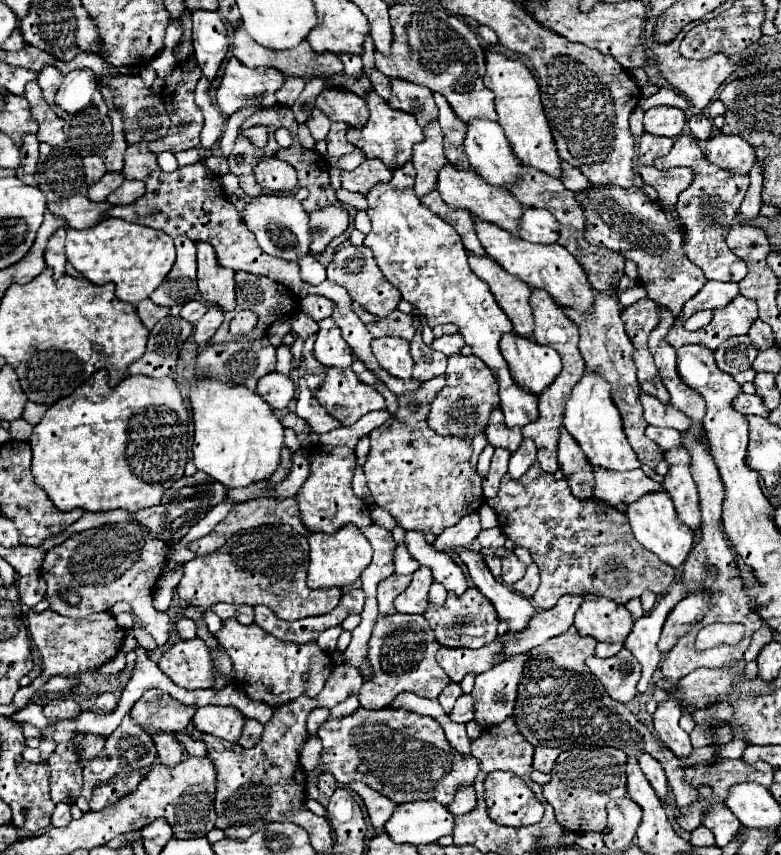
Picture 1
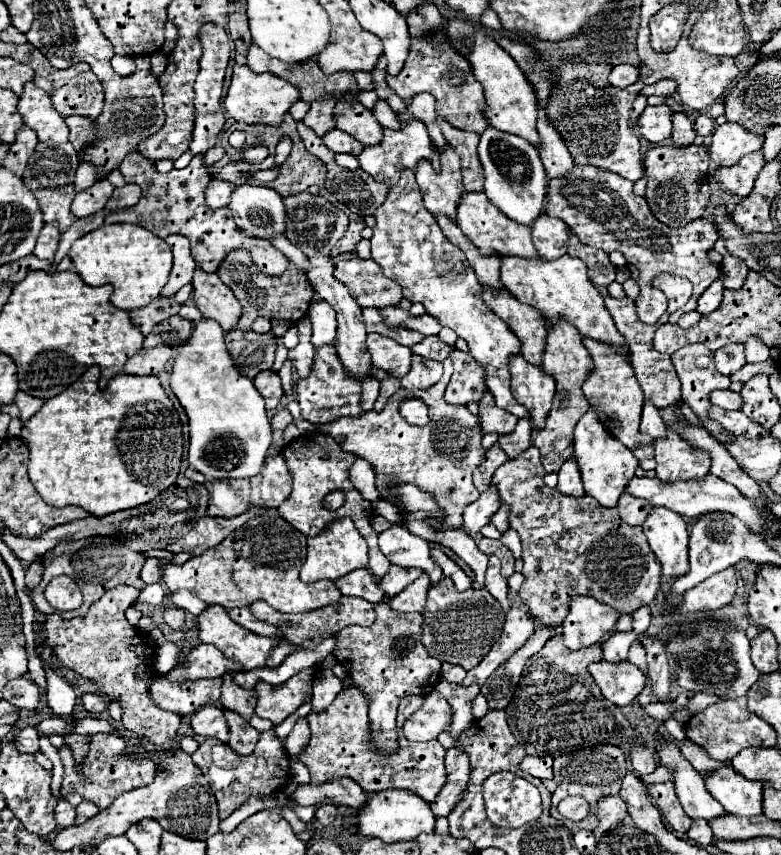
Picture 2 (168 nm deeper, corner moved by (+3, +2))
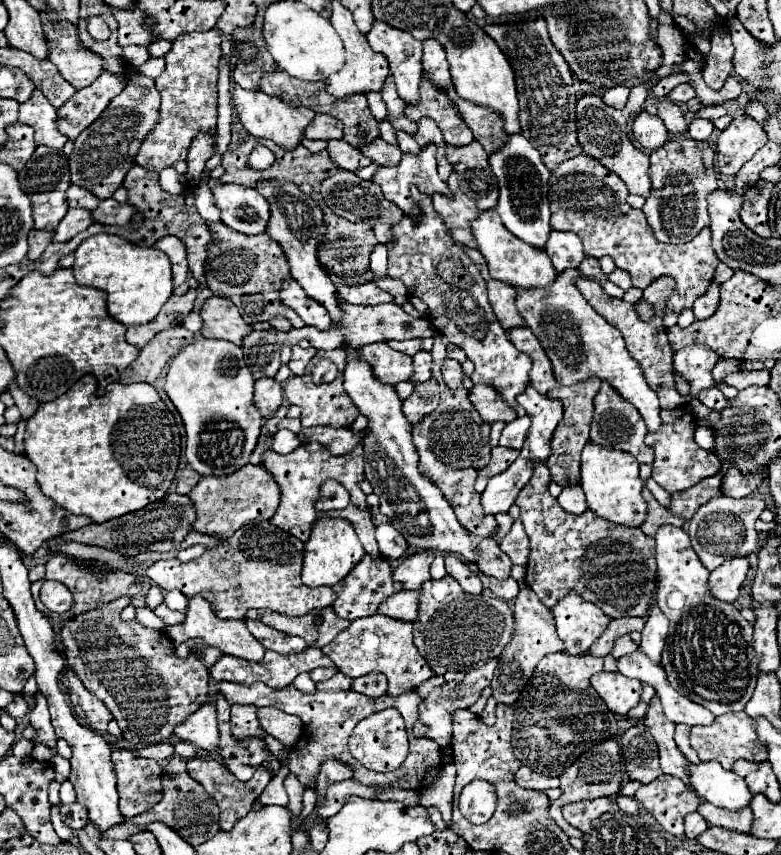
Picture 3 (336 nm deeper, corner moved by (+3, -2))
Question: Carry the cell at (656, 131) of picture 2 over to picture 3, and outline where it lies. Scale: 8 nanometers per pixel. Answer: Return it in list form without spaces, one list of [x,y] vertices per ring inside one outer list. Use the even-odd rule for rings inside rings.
[[[642,110],[634,118],[634,122],[632,122],[632,134],[634,134],[636,142],[642,148],[648,148],[648,150],[656,150],[656,148],[664,146],[666,140],[668,140],[668,130],[666,130],[664,122],[658,116],[648,114],[646,110]]]

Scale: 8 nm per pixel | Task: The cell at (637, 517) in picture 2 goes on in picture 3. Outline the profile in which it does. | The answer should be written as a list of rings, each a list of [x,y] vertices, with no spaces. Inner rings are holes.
[[[642,488],[642,496],[644,496],[646,504],[648,504],[648,518],[646,518],[644,526],[642,526],[642,532],[644,532],[646,536],[654,536],[656,530],[658,530],[660,526],[664,526],[664,524],[684,526],[686,520],[680,518],[680,516],[672,516],[672,514],[668,512],[668,508],[660,506],[660,504],[656,502],[656,498],[650,494],[648,488]]]

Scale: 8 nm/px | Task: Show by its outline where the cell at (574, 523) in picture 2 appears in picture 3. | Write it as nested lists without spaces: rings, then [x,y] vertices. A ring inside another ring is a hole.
[[[544,464],[534,466],[534,476],[520,490],[516,504],[520,506],[520,516],[530,538],[530,558],[526,564],[526,584],[538,594],[538,598],[552,608],[568,592],[580,594],[584,600],[596,604],[608,618],[622,616],[646,616],[652,604],[652,590],[656,586],[656,558],[654,540],[646,536],[640,528],[628,528],[612,524],[592,510],[582,516],[572,516],[560,508],[556,498],[548,492],[548,468]]]

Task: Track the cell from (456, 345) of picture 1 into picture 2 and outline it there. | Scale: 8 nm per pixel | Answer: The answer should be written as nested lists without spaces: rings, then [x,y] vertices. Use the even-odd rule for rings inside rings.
[[[426,336],[422,342],[418,342],[412,352],[420,354],[424,358],[434,358],[434,360],[446,360],[454,348],[450,344],[444,344],[438,336]]]

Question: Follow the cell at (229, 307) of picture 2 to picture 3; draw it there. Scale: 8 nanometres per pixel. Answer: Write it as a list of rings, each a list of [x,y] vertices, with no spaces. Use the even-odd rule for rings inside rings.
[[[212,296],[210,300],[206,300],[202,312],[200,312],[204,326],[202,326],[202,336],[204,338],[220,338],[220,340],[230,340],[234,344],[242,344],[244,336],[248,336],[248,332],[252,332],[252,326],[248,326],[238,308],[224,298]]]

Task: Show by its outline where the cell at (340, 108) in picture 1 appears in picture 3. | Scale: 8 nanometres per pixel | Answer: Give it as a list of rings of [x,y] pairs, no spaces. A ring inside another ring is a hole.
[[[378,138],[376,142],[364,146],[364,148],[362,148],[362,154],[368,156],[370,160],[374,160],[374,162],[380,164],[380,166],[398,164],[398,162],[400,162],[400,156],[402,156],[402,152],[400,152],[398,146],[392,146],[392,144],[388,144],[388,142],[380,140],[380,138]]]

